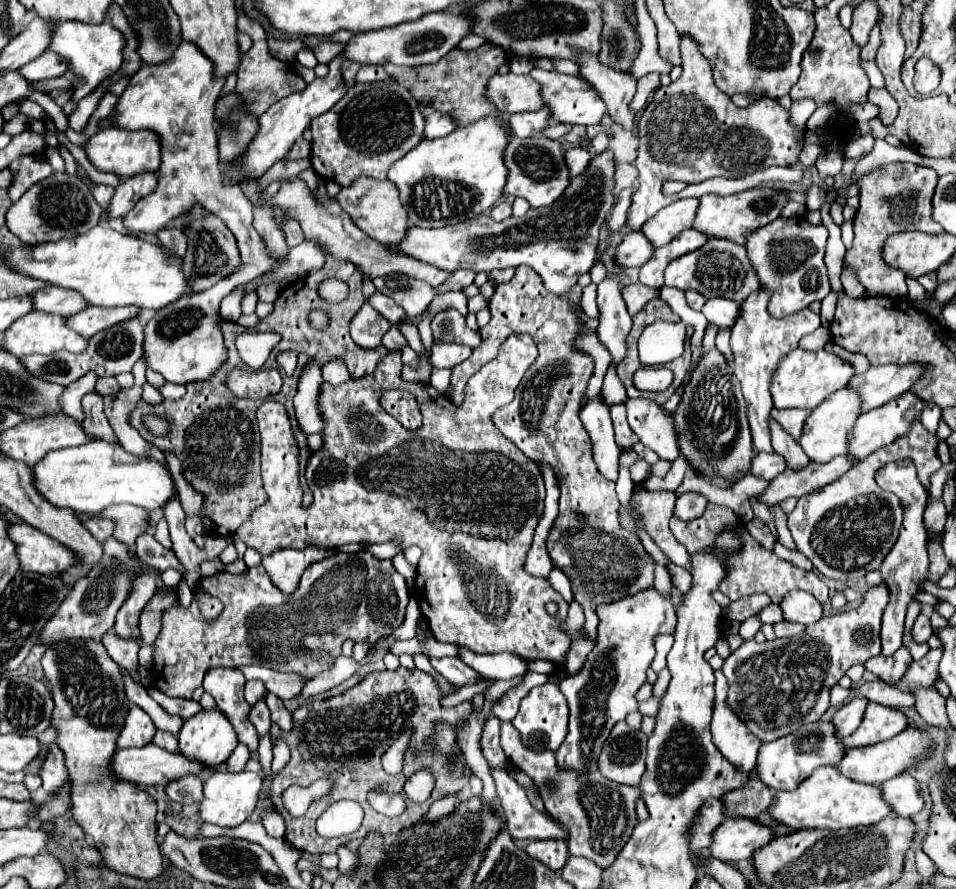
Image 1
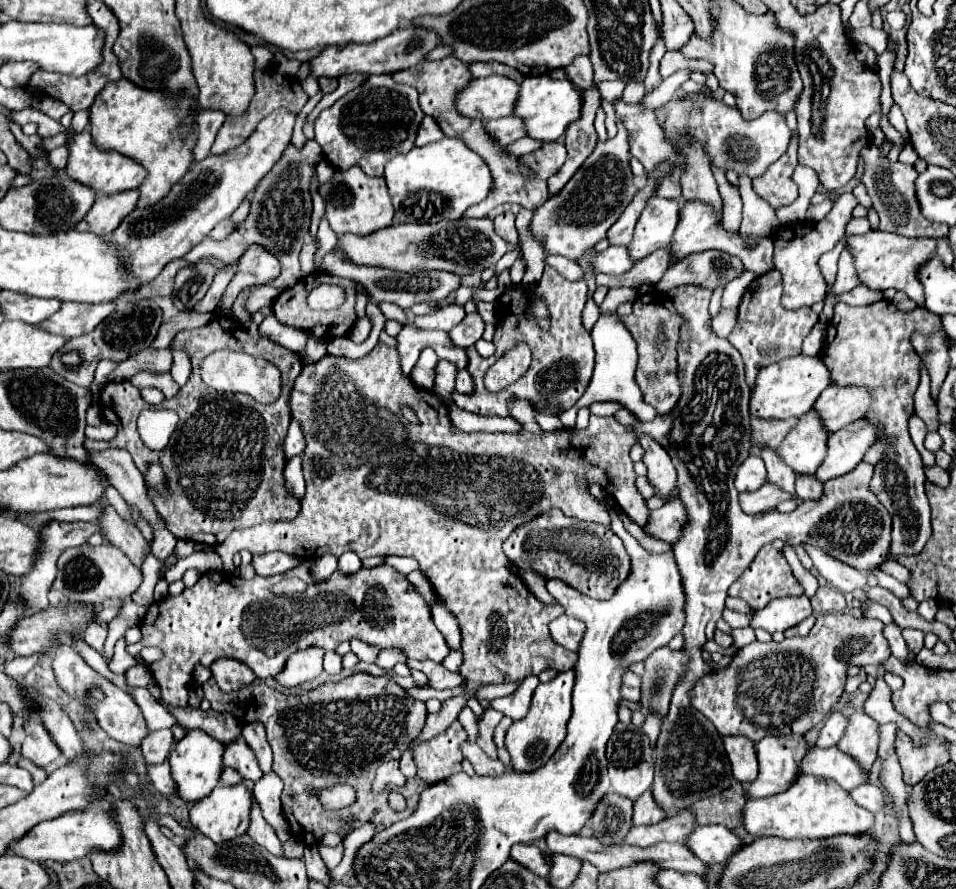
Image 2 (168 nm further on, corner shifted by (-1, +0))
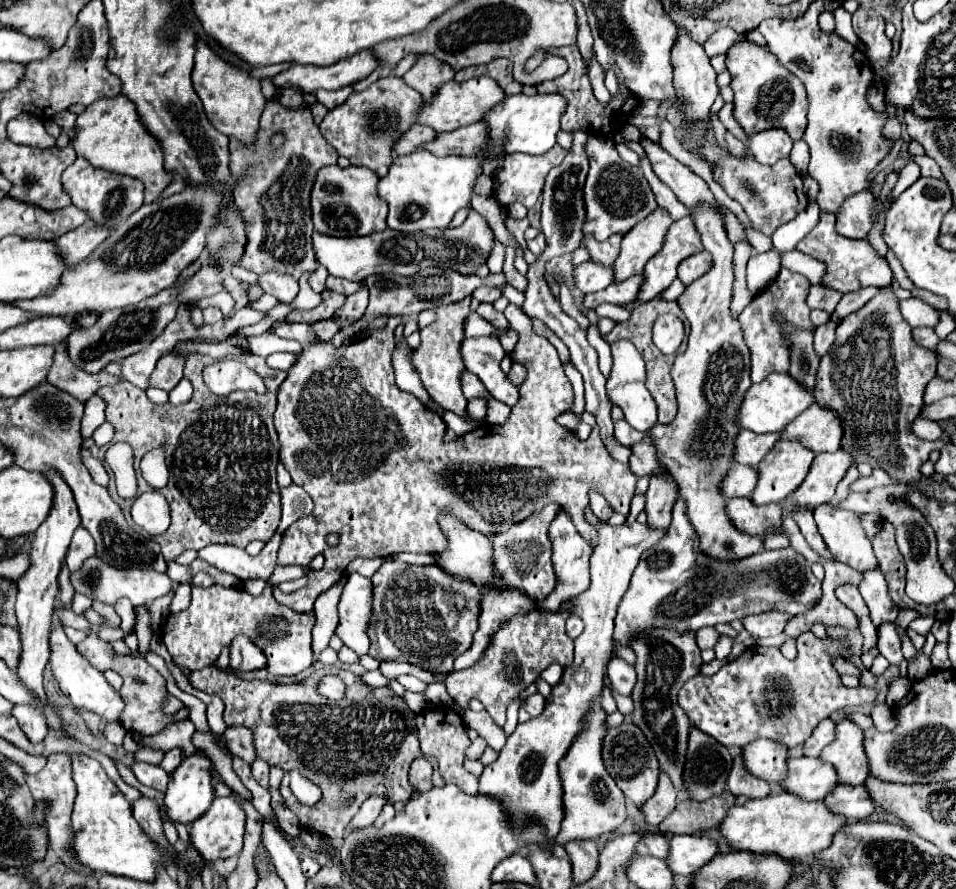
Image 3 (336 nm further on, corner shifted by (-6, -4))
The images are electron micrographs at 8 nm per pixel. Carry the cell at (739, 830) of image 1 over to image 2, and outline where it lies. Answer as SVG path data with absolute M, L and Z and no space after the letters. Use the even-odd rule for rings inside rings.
M714 824L696 826L684 846L704 864L724 864L742 846L742 842L732 830L722 824Z

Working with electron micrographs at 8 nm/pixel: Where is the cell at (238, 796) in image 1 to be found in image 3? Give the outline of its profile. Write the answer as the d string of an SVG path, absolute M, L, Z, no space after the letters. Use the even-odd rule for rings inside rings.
M233 796L215 798L211 808L199 816L189 830L191 844L205 860L229 858L243 848L245 810Z

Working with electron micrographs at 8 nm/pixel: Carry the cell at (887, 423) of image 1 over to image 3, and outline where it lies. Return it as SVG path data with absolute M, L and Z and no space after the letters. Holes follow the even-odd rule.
M839 448L837 452L823 452L817 454L813 460L813 468L809 470L809 476L805 478L805 484L793 492L793 496L787 500L787 504L807 504L809 508L831 502L835 496L835 486L839 480L847 474L851 466L855 466L855 458L849 450Z

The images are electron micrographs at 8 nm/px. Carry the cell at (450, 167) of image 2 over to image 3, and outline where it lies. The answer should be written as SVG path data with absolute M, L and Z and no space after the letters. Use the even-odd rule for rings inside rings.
M427 150L395 156L387 176L379 180L379 196L389 204L387 226L399 232L447 228L461 208L469 208L479 174L481 160L477 156L435 156Z

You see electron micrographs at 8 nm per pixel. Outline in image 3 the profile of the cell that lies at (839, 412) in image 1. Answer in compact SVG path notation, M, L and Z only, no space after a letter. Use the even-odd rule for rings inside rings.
M779 440L775 444L775 448L765 456L765 460L761 460L761 464L757 466L759 472L759 482L755 492L751 494L755 504L769 504L769 502L781 502L787 496L791 496L805 480L805 476L809 474L809 468L813 464L813 450L805 448L799 440Z

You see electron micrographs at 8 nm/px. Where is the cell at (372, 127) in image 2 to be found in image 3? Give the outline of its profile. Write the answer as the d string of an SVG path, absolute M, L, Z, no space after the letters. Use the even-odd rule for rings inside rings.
M387 76L373 82L363 92L353 92L349 100L329 110L319 130L323 138L337 150L339 156L349 158L353 166L365 166L377 176L385 176L393 162L393 146L401 134L405 134L417 120L417 112L423 108L421 94L413 92L401 78Z

